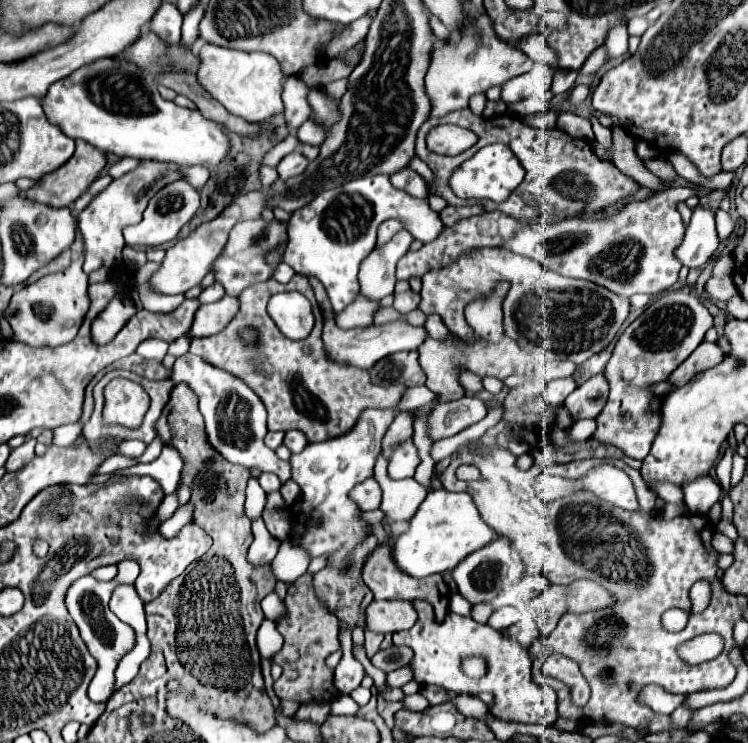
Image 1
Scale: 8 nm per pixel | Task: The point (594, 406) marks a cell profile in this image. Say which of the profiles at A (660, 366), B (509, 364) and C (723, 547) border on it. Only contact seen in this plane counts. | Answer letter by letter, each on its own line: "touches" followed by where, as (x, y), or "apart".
A: touches (607, 394)
B: apart
C: apart

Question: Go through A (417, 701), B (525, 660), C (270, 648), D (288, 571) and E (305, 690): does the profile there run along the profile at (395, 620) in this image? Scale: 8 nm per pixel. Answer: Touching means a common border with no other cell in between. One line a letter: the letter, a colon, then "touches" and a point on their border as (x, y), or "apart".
A: apart
B: touches (414, 623)
C: apart
D: apart
E: apart

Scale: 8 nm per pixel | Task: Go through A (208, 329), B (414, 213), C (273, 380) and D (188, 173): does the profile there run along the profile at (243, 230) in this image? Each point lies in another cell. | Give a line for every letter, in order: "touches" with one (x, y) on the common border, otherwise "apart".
A: touches (231, 296)
B: touches (287, 233)
C: touches (253, 284)
D: apart

